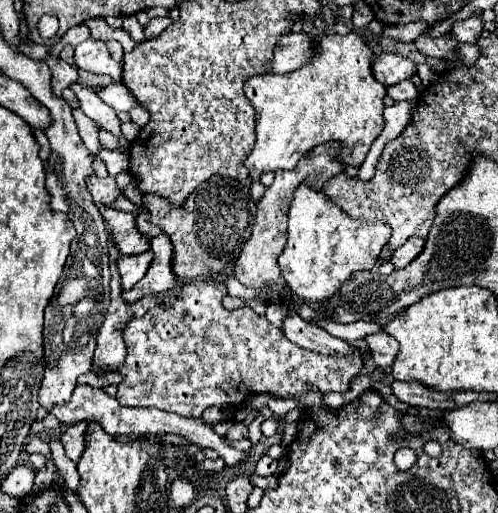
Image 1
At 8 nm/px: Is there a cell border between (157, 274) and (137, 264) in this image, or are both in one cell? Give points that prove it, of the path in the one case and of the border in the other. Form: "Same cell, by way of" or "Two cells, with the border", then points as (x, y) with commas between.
Two cells, with the border (125, 292), (132, 290), (148, 272), (149, 266), (152, 265), (153, 261), (153, 251), (151, 249)

